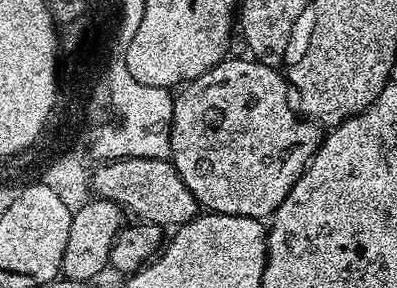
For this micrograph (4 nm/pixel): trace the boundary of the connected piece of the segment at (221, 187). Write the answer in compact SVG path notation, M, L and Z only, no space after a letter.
M220 60L207 74L188 81L173 102L171 126L171 159L179 178L191 190L198 205L209 212L250 216L264 221L287 198L295 182L305 173L323 139L322 125L302 118L291 103L287 80L269 62L249 60Z

